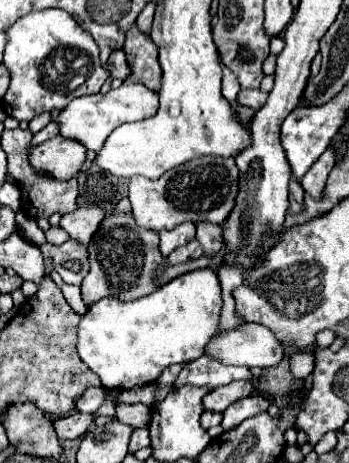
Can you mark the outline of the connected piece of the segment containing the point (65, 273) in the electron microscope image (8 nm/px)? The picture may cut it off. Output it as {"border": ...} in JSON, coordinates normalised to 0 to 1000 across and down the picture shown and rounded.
{"border":[[[195,518],[172,531],[132,523],[109,536],[126,557],[149,562],[143,583],[160,583],[189,613],[229,613],[258,579],[252,540],[246,540],[246,531],[223,527],[218,518]]]}

